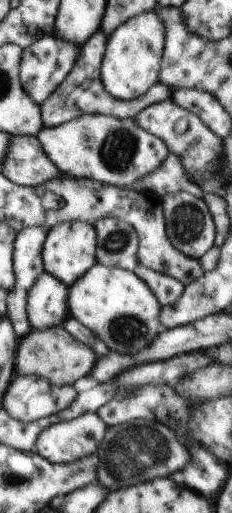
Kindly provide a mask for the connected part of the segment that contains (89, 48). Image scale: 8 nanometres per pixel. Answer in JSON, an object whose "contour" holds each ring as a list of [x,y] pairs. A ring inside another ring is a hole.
{"contour":[[[98,29],[98,32],[92,34],[90,40],[84,46],[81,46],[78,60],[74,63],[72,70],[66,75],[60,86],[56,88],[56,92],[52,92],[52,96],[48,96],[48,100],[42,102],[42,106],[40,106],[43,126],[56,128],[56,126],[76,120],[76,118],[80,118],[84,114],[103,114],[121,119],[134,119],[147,106],[171,99],[172,90],[160,81],[156,82],[146,94],[132,100],[120,100],[110,96],[103,87],[100,76],[100,66],[102,66],[106,43],[106,34]]]}

